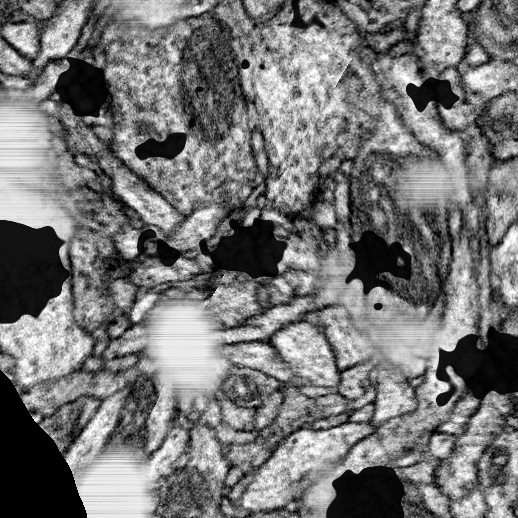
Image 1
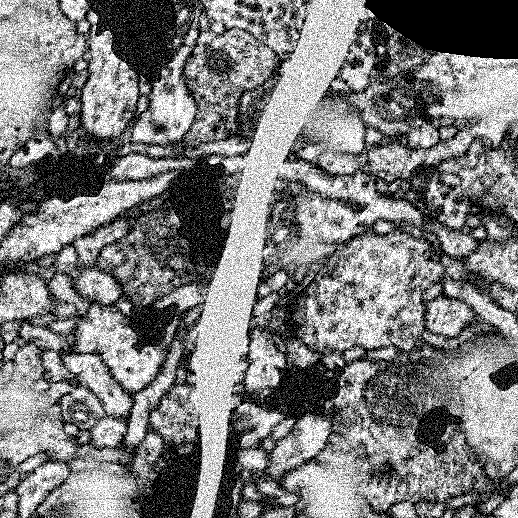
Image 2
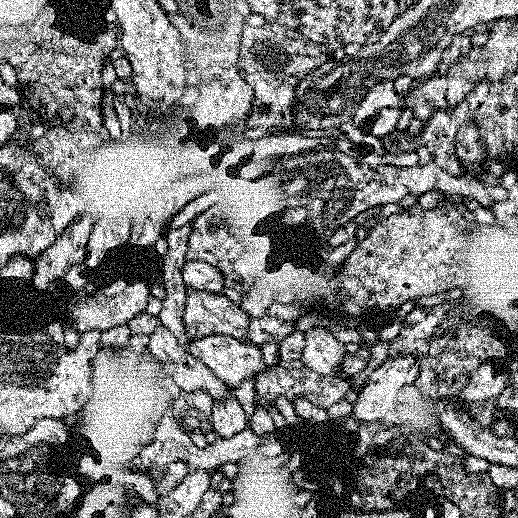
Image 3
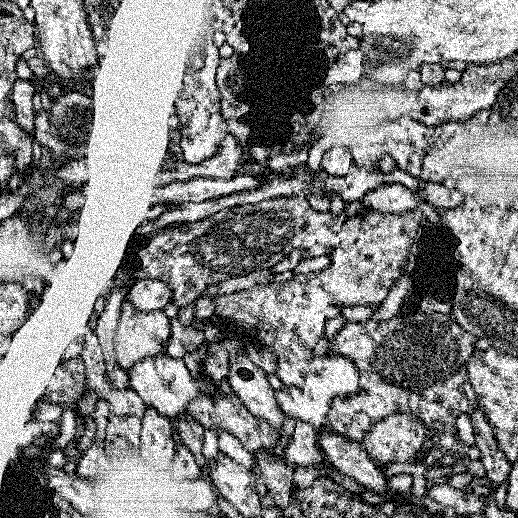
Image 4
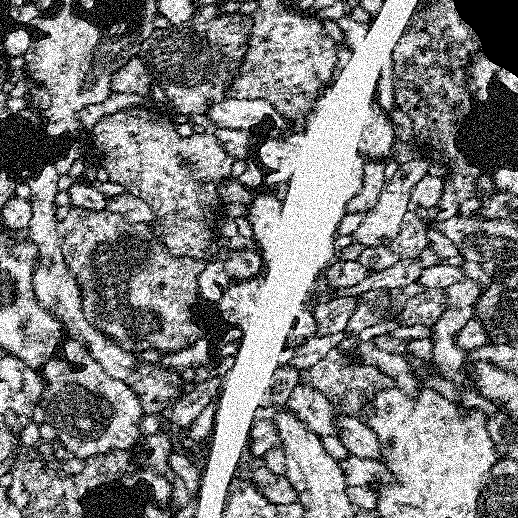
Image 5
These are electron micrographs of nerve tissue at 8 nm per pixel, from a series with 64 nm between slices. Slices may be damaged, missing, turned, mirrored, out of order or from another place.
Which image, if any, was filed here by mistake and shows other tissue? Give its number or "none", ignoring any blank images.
none

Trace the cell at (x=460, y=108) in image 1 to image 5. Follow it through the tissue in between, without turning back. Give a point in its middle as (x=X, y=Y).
(x=17, y=211)

